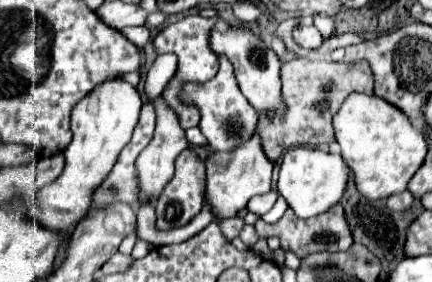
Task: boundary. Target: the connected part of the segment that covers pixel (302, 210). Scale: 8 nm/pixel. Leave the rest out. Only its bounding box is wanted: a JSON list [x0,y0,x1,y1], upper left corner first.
[278,146,350,218]

